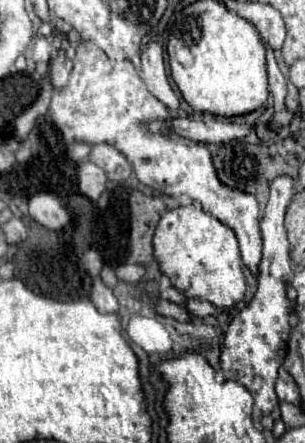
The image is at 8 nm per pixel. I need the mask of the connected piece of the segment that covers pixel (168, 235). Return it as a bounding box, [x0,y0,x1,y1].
[152,204,246,309]

